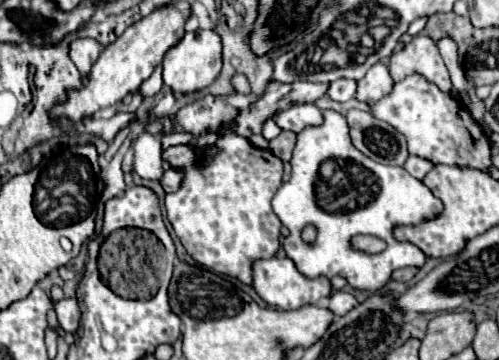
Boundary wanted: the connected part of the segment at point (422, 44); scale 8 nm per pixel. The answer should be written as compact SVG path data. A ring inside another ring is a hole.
M414 36L410 44L390 56L390 76L394 82L400 82L414 72L438 84L443 92L450 92L453 88L436 44L426 36Z

